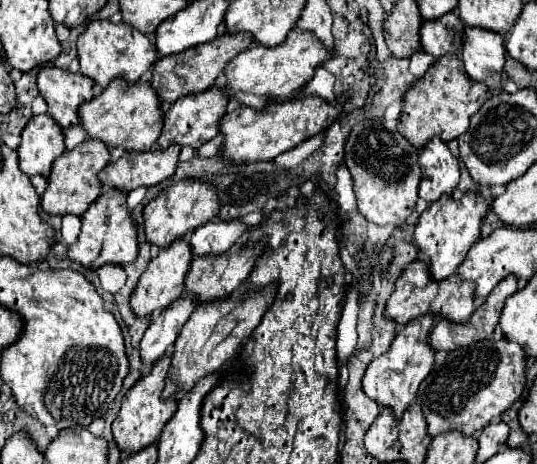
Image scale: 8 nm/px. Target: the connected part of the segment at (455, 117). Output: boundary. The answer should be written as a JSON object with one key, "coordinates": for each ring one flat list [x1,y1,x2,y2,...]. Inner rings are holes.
{"coordinates":[[443,55,405,93,399,131,417,149,425,147,429,143,429,139,435,135,439,135,447,143,451,139,457,139,461,133,465,133,469,129,471,115,477,109,481,109,481,105,487,101,487,97,489,97,489,89,483,83,477,83,477,81,469,79,469,75,465,75,459,55]]}

